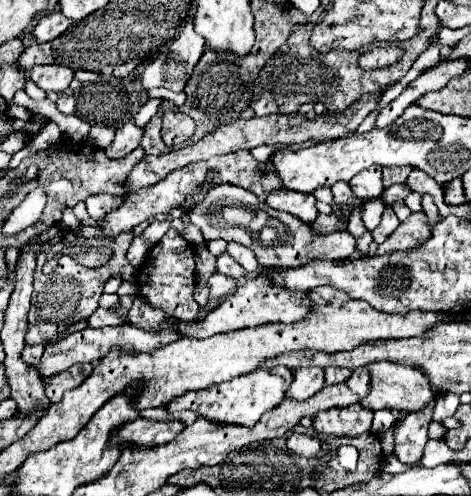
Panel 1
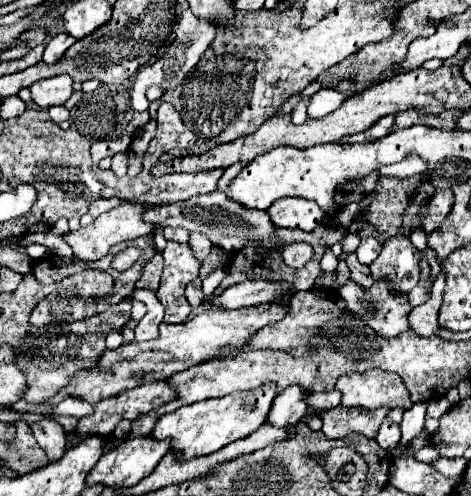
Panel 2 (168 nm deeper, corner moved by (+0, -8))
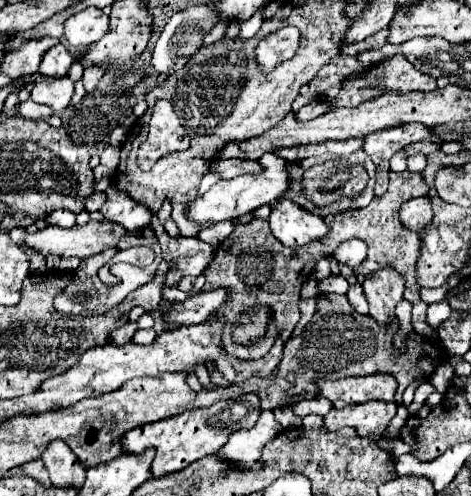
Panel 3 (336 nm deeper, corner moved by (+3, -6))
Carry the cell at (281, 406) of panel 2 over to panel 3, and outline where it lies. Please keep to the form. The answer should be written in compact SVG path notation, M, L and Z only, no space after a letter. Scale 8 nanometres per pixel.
M263 410L261 418L257 420L257 424L249 430L241 430L231 434L231 438L227 440L227 444L219 450L221 458L235 462L239 468L249 468L253 462L259 460L261 456L261 448L283 430L283 426L273 418L271 410Z

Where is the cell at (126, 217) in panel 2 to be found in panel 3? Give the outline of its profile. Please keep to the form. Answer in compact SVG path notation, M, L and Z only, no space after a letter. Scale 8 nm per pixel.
M89 220L87 224L73 226L73 228L47 226L35 234L27 234L25 242L27 246L39 250L41 254L51 252L61 258L63 256L89 258L107 248L115 248L125 234L127 230L121 224L109 220L103 222Z

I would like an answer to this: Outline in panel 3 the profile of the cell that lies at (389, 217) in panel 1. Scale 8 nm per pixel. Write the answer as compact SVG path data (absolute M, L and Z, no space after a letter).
M347 240L333 252L333 256L351 268L361 266L367 258L367 244L363 240Z

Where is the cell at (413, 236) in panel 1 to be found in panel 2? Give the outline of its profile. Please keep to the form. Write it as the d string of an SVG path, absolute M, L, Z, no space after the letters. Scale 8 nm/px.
M394 236L384 244L374 264L370 264L370 272L374 282L388 282L392 294L406 294L418 284L418 262L420 252L412 246L410 238Z

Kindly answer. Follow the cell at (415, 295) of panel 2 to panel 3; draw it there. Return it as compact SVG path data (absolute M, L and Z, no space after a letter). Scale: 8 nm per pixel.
M405 298L397 304L397 310L395 310L397 318L399 318L399 324L401 324L401 336L407 336L407 332L413 330L411 326L411 302L407 302Z

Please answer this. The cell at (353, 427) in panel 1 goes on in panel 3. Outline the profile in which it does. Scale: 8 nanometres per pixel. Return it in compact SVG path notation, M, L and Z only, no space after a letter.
M365 402L365 404L349 404L345 408L333 408L325 418L325 430L339 430L343 426L353 426L359 436L379 440L387 422L395 416L397 404L395 402Z

